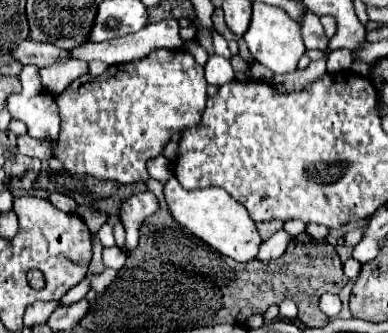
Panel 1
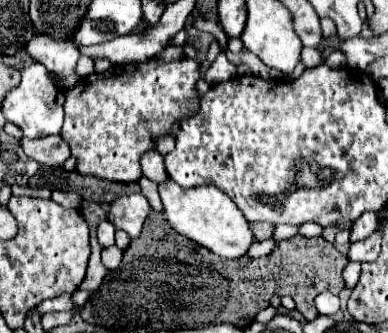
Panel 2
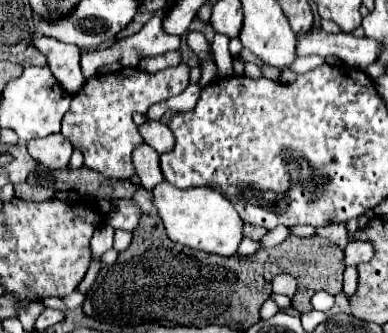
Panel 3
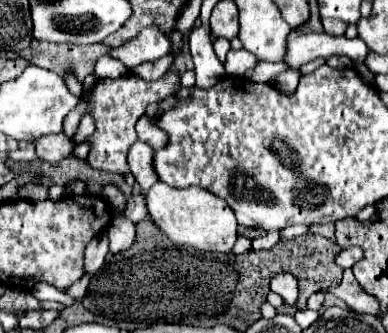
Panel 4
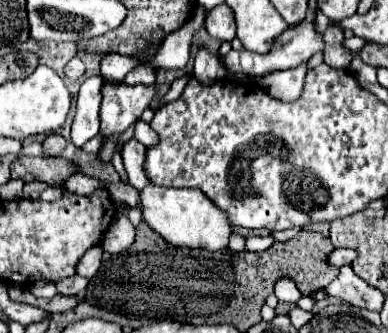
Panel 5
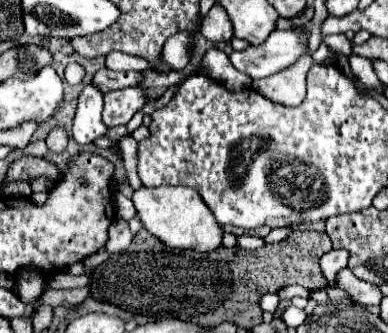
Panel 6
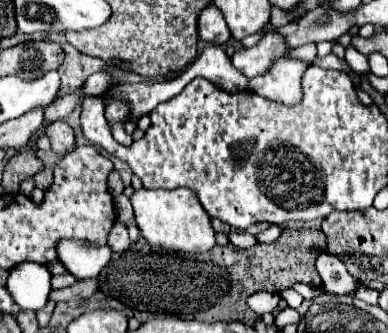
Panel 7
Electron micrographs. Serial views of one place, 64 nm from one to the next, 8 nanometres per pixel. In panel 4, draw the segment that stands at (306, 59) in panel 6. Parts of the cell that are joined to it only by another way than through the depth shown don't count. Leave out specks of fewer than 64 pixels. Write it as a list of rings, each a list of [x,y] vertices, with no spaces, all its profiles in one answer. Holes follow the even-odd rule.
[[[286,70],[286,72],[278,74],[272,80],[272,84],[276,88],[280,88],[284,94],[292,94],[296,90],[296,86],[298,86],[298,80],[300,80],[300,72],[298,70]]]

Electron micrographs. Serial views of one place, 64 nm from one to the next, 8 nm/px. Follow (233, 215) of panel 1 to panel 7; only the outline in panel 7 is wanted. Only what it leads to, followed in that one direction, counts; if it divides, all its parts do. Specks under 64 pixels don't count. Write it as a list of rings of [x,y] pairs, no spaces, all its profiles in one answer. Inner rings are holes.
[[[140,188],[132,194],[132,206],[136,224],[142,236],[154,244],[168,250],[182,252],[208,252],[216,246],[216,232],[212,228],[212,218],[204,212],[200,200],[190,188],[174,188],[174,190],[146,190]]]

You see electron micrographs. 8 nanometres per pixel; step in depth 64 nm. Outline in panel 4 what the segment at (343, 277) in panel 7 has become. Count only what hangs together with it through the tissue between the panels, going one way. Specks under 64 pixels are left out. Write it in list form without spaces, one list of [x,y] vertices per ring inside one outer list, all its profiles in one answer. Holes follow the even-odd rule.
[[[352,246],[352,248],[342,250],[342,252],[336,256],[336,264],[340,264],[342,268],[352,268],[362,256],[364,256],[364,250],[362,250],[360,246]]]

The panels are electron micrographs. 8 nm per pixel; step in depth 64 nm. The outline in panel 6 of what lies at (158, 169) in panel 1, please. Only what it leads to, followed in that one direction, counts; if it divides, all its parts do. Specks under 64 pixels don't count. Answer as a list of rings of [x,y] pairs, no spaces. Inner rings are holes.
[[[124,136],[120,138],[120,148],[122,148],[122,160],[124,160],[124,168],[126,168],[126,176],[128,176],[128,182],[134,190],[142,188],[142,182],[140,182],[140,176],[138,176],[138,170],[136,170],[136,152],[138,152],[138,142],[130,136]]]

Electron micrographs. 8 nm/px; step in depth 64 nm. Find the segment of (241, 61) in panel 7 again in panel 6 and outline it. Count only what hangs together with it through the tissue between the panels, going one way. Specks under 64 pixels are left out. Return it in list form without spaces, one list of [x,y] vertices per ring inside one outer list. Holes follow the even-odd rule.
[[[292,28],[274,30],[264,44],[256,48],[250,46],[242,52],[232,52],[230,60],[236,70],[256,80],[292,66],[304,54],[308,54],[308,40],[304,38],[304,28]]]

